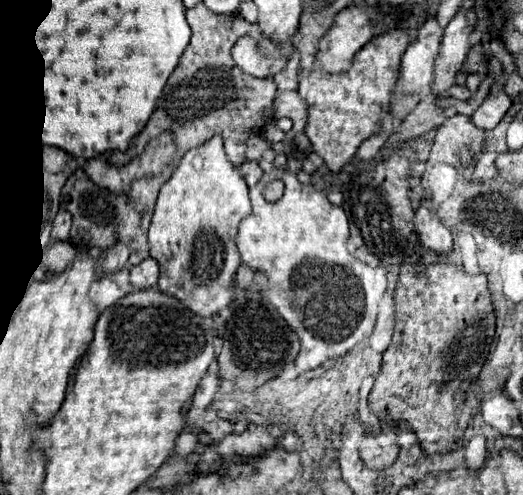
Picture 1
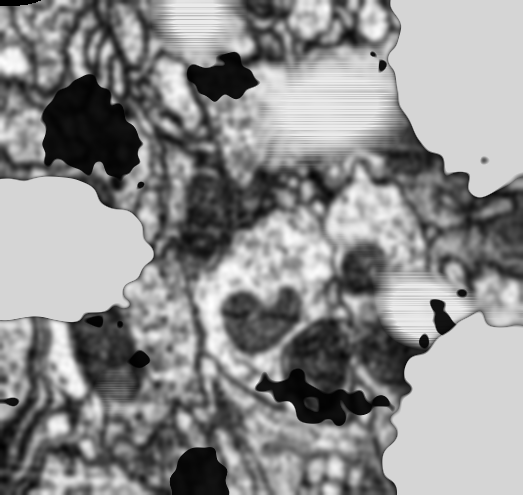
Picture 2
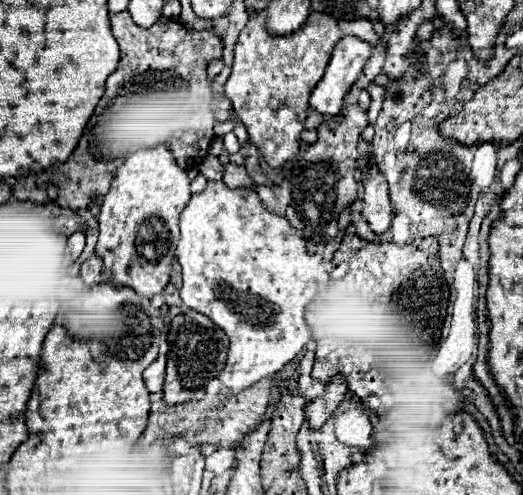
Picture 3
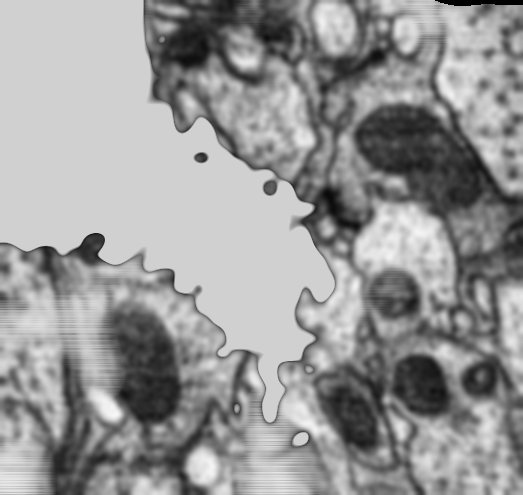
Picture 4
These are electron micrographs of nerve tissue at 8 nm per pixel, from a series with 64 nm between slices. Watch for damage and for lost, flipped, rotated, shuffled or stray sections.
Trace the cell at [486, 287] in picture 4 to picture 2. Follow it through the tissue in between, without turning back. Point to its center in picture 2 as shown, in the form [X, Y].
[454, 272]

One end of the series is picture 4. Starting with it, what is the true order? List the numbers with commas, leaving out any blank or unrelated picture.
4, 3, 2, 1

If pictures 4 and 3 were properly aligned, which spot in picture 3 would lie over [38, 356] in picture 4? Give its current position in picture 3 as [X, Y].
[513, 304]

